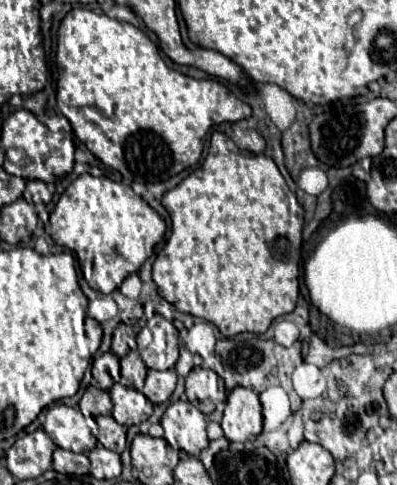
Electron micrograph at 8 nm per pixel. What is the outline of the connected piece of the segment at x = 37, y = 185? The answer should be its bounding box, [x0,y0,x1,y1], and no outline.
[23,181,51,203]

